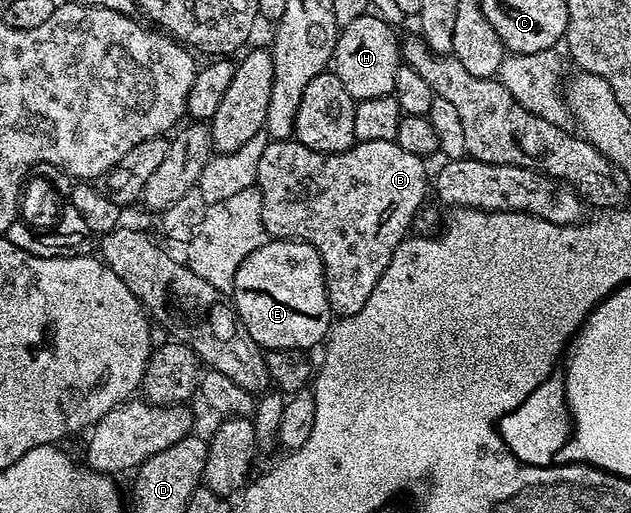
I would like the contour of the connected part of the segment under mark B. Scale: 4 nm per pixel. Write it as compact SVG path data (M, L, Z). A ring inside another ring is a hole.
M272 140L262 153L262 158L258 163L258 172L255 187L261 194L261 216L264 221L264 231L268 236L276 240L299 240L309 242L320 254L320 259L324 265L324 287L328 293L328 303L333 315L340 318L349 318L366 305L366 300L370 300L370 292L374 292L374 284L382 276L384 269L390 264L398 244L409 237L412 221L416 218L416 213L420 210L420 205L424 202L424 197L430 194L430 170L426 167L425 159L414 156L414 152L405 152L395 140L370 140L369 142L357 142L349 150L343 150L337 154L323 154L314 148L306 148L306 144L295 140Z

